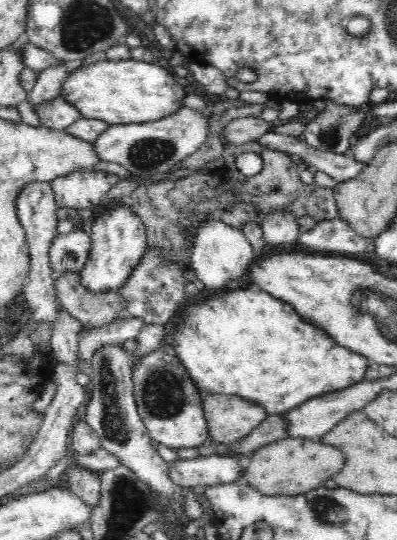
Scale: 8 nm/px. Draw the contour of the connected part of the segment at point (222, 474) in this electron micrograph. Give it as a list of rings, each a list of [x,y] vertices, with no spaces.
[[[218,454],[198,456],[194,459],[179,458],[168,463],[170,478],[187,489],[239,483],[242,471],[238,457],[223,457]]]

